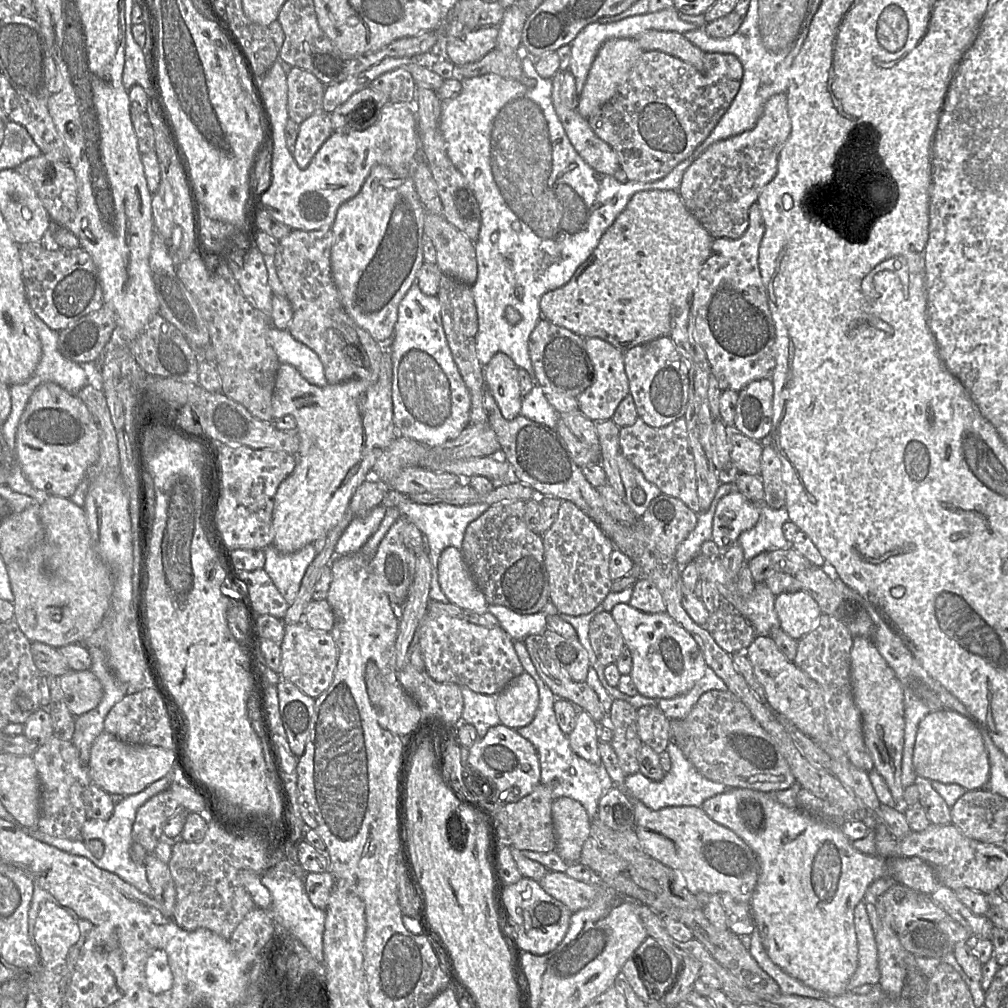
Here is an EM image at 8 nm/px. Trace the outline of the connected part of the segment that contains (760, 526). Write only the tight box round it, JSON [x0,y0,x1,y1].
[738,505,793,562]

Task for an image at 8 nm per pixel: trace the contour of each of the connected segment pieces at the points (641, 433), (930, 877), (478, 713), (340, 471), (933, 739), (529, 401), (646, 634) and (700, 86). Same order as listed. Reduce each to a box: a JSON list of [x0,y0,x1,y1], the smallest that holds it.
[[619,416,701,512],[701,788,942,998],[461,686,500,739],[272,336,398,553],[912,710,990,791],[520,385,559,429],[611,603,706,699],[587,51,744,183]]

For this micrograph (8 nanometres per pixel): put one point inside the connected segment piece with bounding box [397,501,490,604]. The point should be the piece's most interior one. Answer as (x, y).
(444, 525)

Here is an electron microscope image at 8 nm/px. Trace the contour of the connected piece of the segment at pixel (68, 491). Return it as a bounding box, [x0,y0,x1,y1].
[15,382,99,499]

